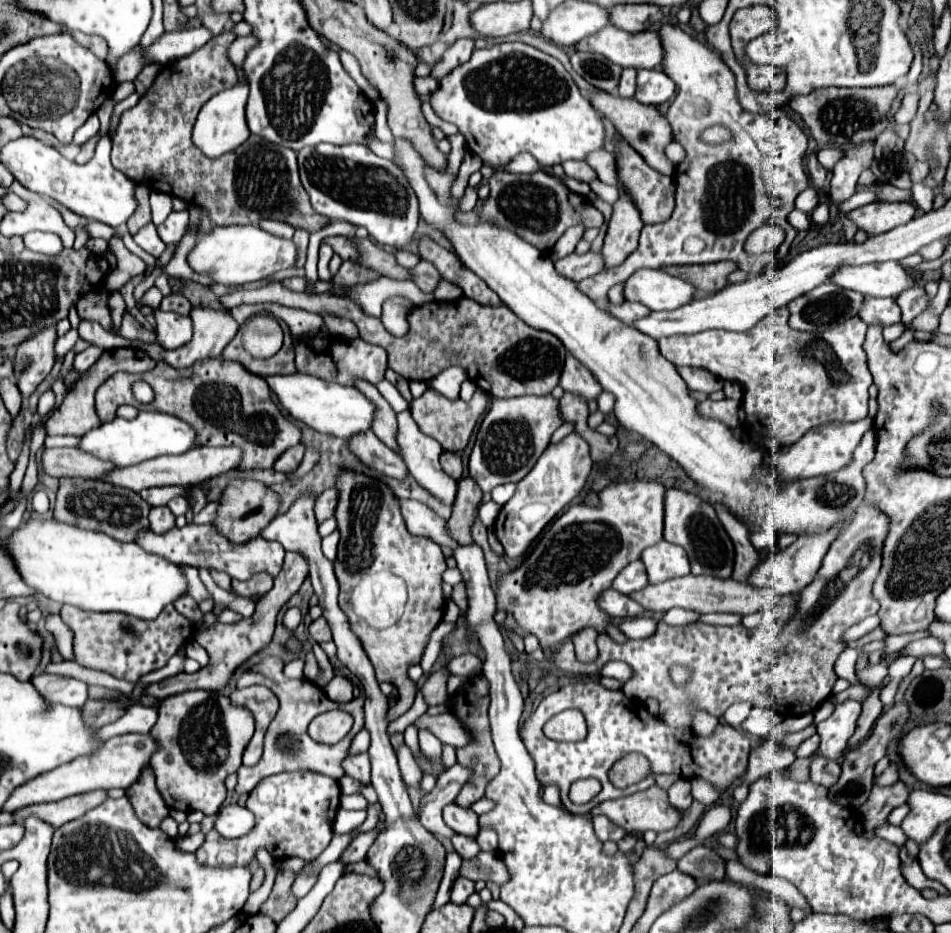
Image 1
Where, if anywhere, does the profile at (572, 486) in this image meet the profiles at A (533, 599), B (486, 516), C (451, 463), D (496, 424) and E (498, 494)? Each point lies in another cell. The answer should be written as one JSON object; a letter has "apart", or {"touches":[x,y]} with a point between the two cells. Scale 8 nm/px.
{"A":{"touches":[532,544]},"B":{"touches":[496,517]},"C":"apart","D":{"touches":[535,463]},"E":{"touches":[512,495]}}

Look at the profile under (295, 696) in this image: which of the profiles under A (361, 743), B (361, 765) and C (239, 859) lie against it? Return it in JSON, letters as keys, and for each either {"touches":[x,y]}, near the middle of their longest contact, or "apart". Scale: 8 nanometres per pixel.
{"A":{"touches":[352,740]},"B":{"touches":[341,765]},"C":{"touches":[298,770]}}

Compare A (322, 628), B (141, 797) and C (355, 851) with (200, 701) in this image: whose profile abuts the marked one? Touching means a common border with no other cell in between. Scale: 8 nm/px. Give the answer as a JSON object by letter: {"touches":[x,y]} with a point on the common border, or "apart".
{"A":"apart","B":{"touches":[157,787]},"C":"apart"}

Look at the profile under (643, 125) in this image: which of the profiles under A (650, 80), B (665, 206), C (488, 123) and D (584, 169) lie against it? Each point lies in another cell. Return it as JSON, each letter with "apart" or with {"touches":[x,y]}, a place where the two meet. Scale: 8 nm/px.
{"A":{"touches":[644,103]},"B":{"touches":[642,156]},"C":{"touches":[592,106]},"D":"apart"}

